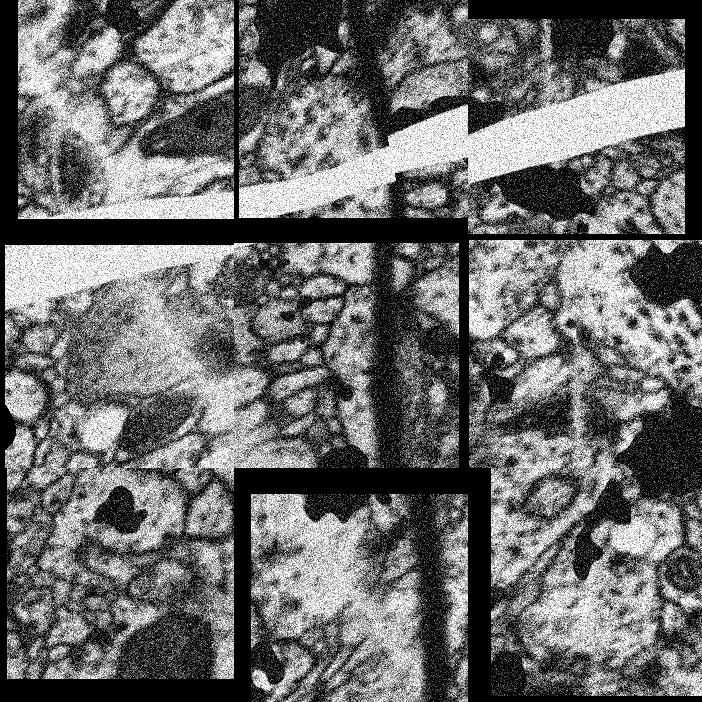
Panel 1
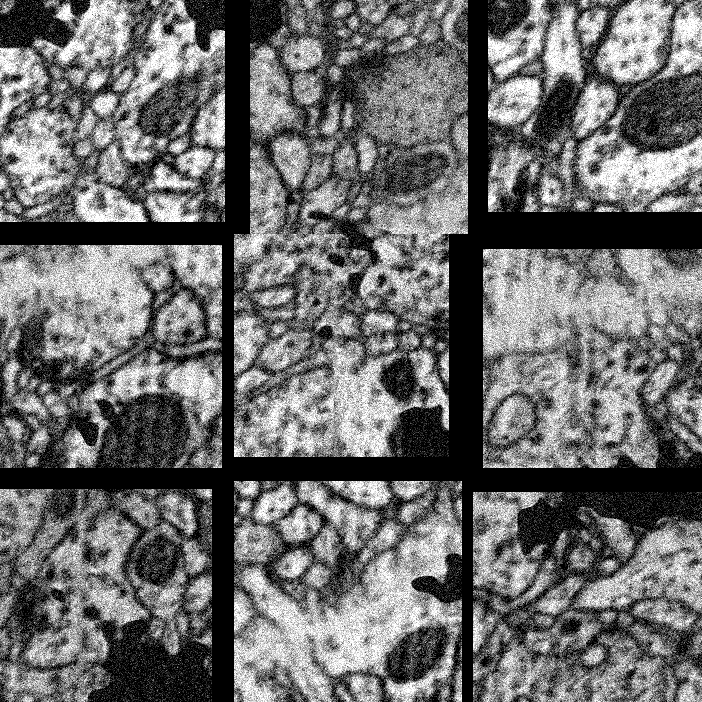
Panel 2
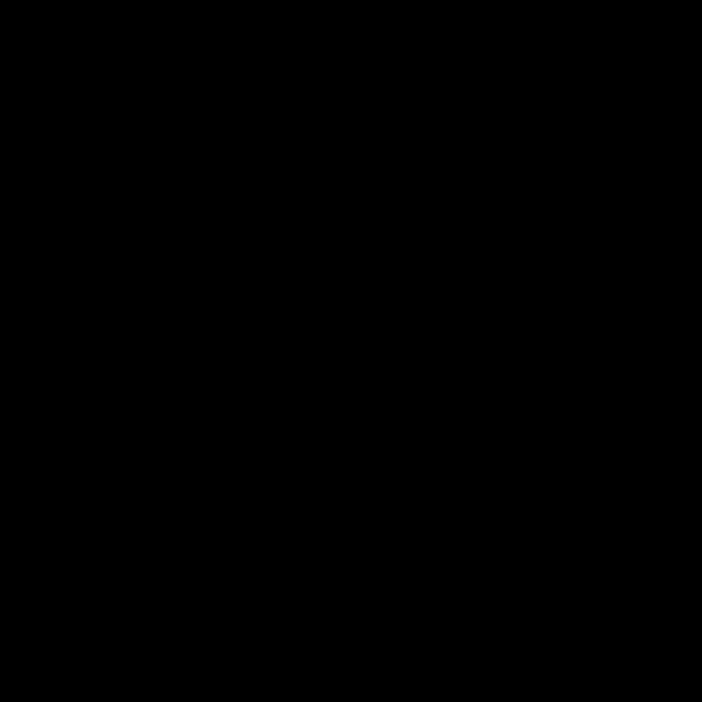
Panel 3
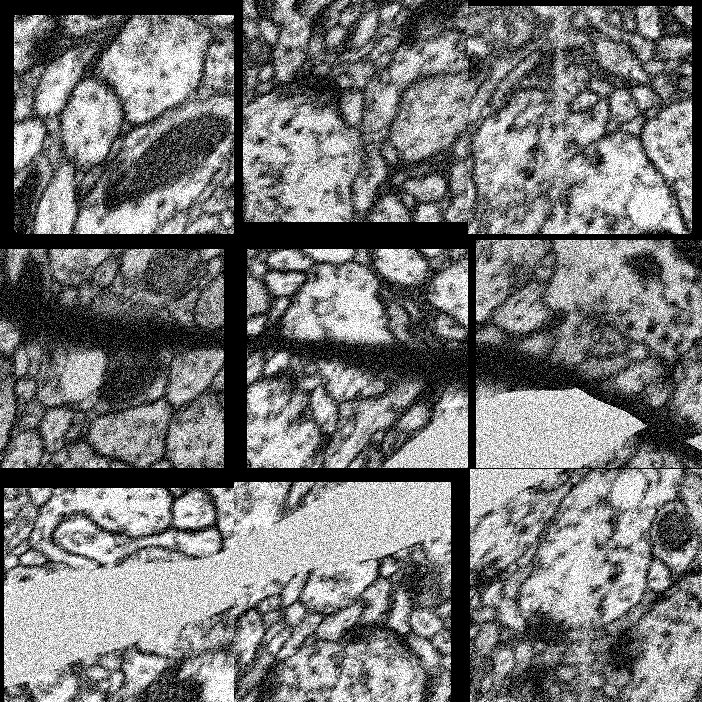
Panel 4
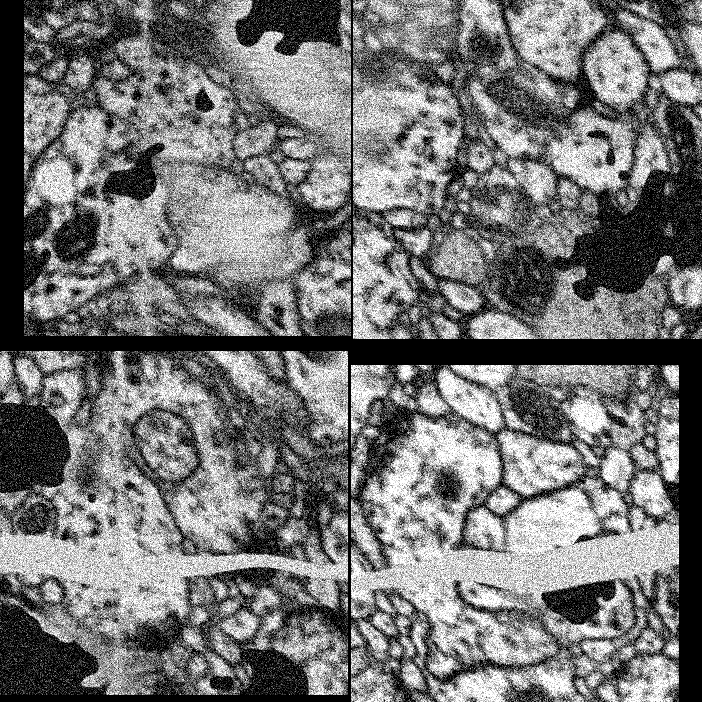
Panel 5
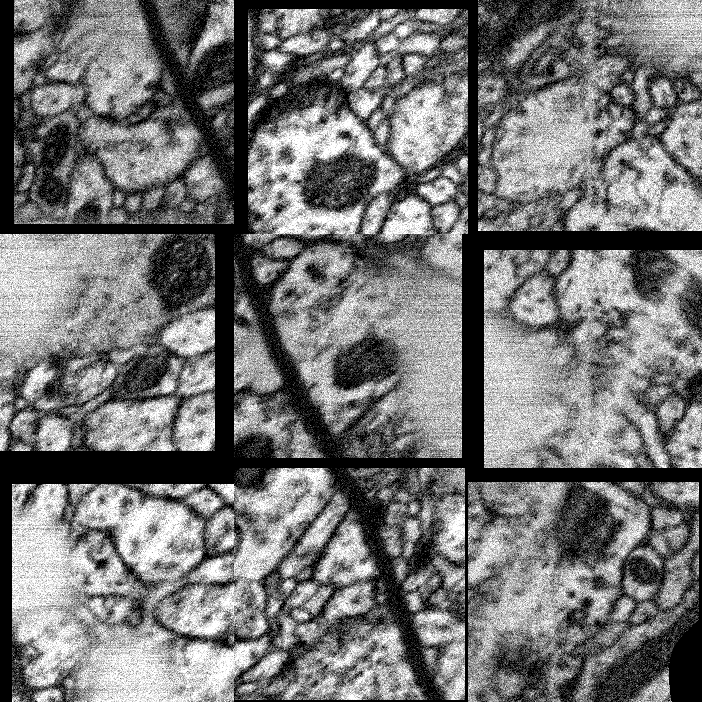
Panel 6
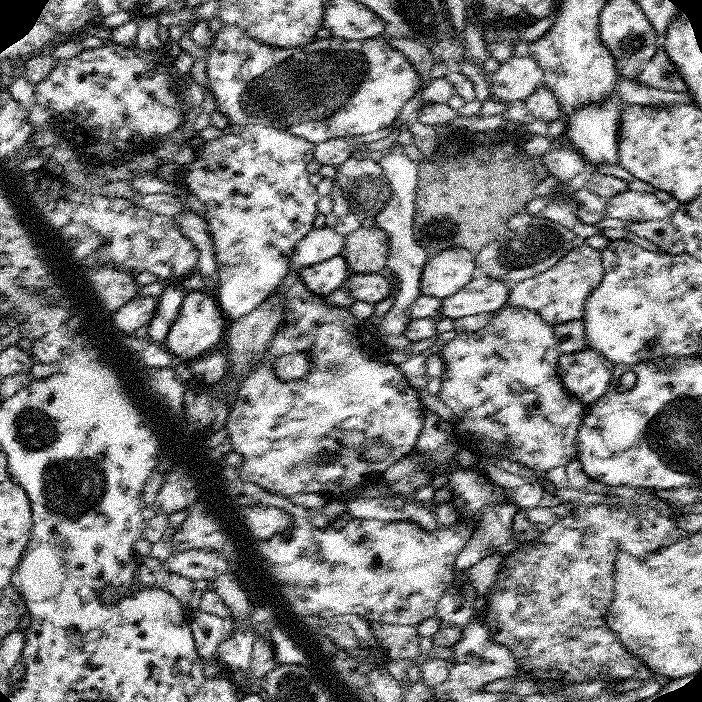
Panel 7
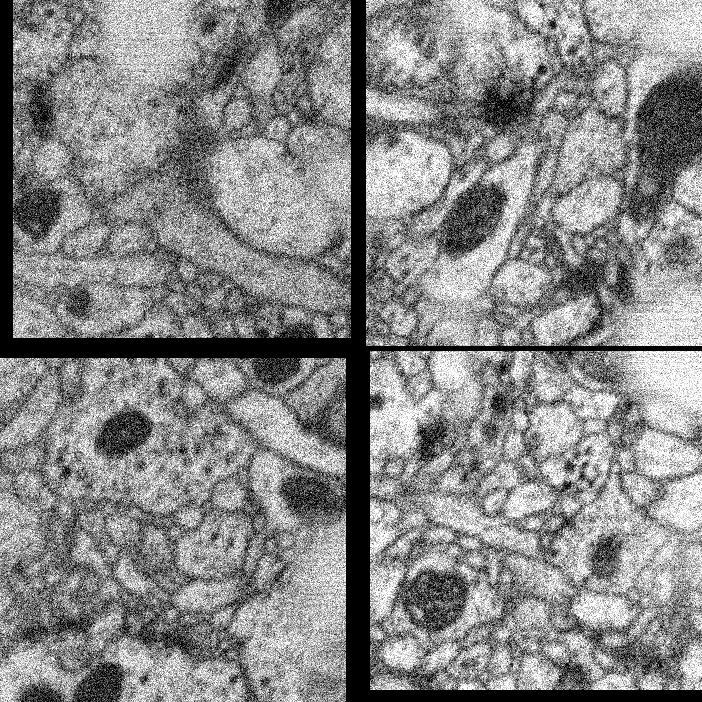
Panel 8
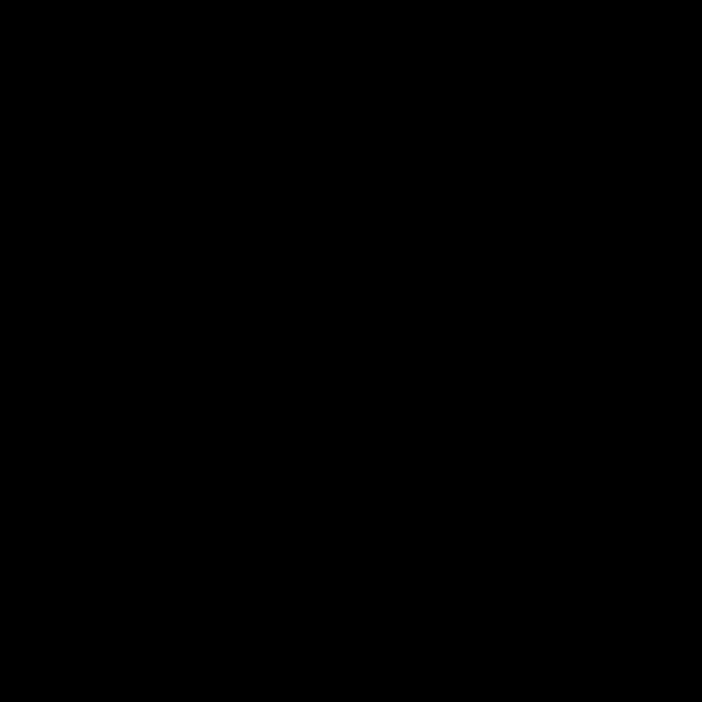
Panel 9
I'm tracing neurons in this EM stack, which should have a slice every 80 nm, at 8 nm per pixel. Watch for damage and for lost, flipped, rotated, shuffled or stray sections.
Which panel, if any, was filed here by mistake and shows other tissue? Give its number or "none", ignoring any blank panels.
8

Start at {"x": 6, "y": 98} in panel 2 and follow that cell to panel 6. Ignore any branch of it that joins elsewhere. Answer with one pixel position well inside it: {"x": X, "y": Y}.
{"x": 136, "y": 156}

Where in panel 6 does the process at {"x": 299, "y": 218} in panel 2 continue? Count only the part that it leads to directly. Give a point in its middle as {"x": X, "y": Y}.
{"x": 46, "y": 506}

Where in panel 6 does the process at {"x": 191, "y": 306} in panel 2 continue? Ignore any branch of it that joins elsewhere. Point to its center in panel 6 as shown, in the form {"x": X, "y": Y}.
{"x": 223, "y": 530}

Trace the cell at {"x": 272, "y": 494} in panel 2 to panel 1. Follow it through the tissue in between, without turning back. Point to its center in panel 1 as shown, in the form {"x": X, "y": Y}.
{"x": 317, "y": 287}

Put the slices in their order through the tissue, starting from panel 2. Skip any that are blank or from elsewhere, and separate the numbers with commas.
2, 7, 1, 4, 5, 6

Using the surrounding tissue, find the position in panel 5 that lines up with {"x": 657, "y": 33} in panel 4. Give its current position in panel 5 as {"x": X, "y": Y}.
{"x": 46, "y": 9}

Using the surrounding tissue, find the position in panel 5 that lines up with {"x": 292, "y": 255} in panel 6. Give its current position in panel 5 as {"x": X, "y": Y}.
{"x": 393, "y": 224}

